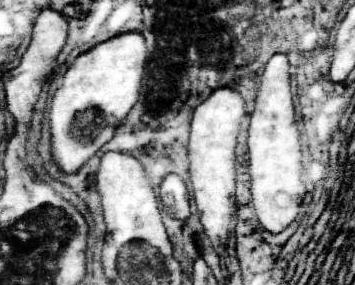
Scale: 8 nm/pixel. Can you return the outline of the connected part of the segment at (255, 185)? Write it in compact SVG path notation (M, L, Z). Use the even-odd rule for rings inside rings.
M274 54L264 68L260 90L256 96L256 108L252 112L252 122L248 128L248 154L248 170L252 178L252 206L262 228L278 234L294 222L306 194L302 184L300 132L296 128L286 54Z

